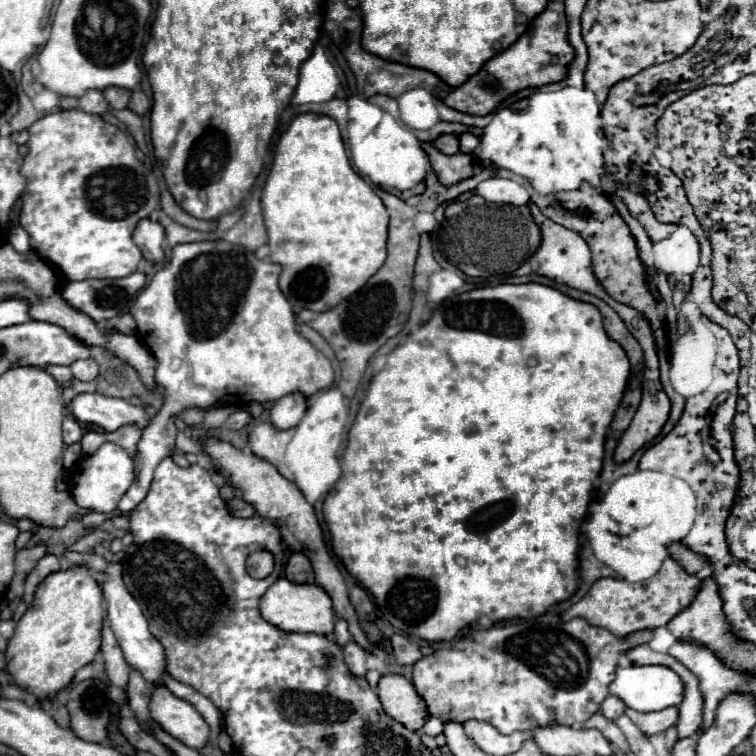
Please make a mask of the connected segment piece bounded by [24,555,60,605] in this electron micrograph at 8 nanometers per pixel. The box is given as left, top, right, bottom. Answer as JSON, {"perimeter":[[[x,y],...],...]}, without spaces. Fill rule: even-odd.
{"perimeter":[[[44,555],[40,561],[38,561],[38,565],[34,567],[34,571],[28,575],[28,579],[26,579],[26,591],[24,591],[24,601],[30,605],[32,603],[32,597],[34,597],[34,591],[36,591],[36,587],[38,587],[38,583],[46,577],[46,575],[50,575],[50,573],[54,573],[54,571],[58,571],[60,569],[60,561],[58,561],[58,557],[56,555]]]}

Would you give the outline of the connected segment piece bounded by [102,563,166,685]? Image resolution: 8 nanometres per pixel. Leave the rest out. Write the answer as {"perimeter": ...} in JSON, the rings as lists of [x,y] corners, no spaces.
{"perimeter":[[[110,563],[106,569],[106,583],[102,585],[104,591],[104,599],[108,601],[108,621],[110,627],[114,631],[114,637],[118,639],[118,645],[124,653],[126,663],[136,669],[148,685],[162,685],[162,675],[166,673],[166,653],[164,647],[160,645],[160,641],[148,631],[148,621],[140,609],[140,605],[136,603],[136,599],[128,593],[128,589],[124,587],[122,581],[122,567],[118,563]]]}

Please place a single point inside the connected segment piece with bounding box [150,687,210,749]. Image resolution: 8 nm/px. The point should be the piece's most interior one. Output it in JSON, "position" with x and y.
{"position":[176,716]}

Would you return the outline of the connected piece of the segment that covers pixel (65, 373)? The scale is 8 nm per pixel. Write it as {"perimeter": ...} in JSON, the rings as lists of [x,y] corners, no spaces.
{"perimeter":[[[48,365],[48,367],[44,367],[44,371],[48,371],[48,373],[58,381],[58,385],[62,385],[62,387],[68,387],[70,381],[72,381],[72,375],[70,375],[70,369],[68,369],[68,367]]]}

